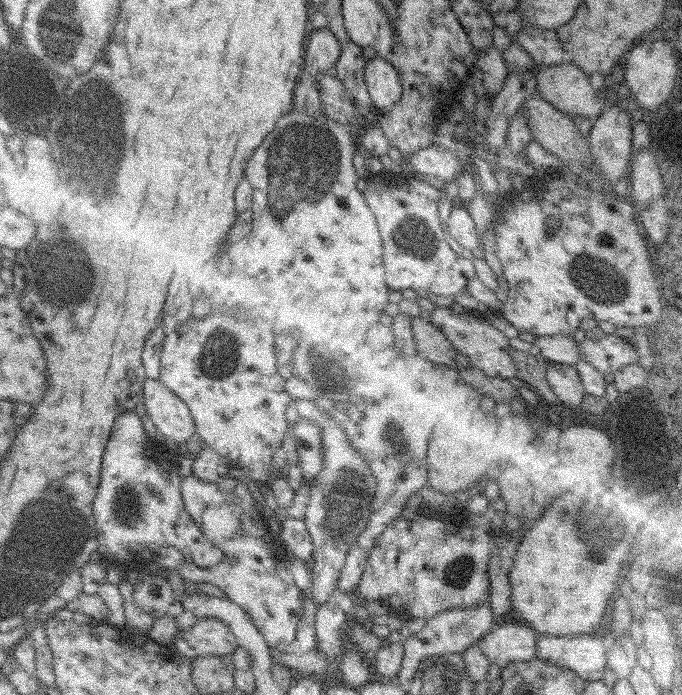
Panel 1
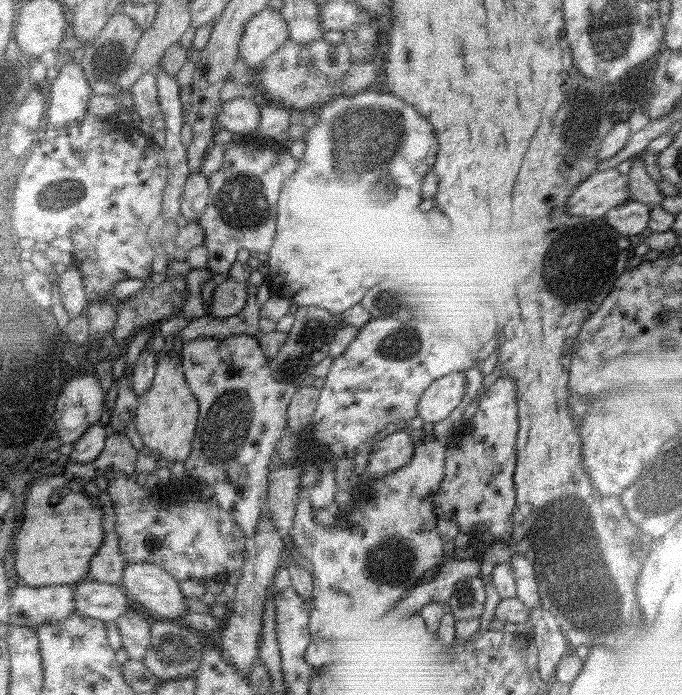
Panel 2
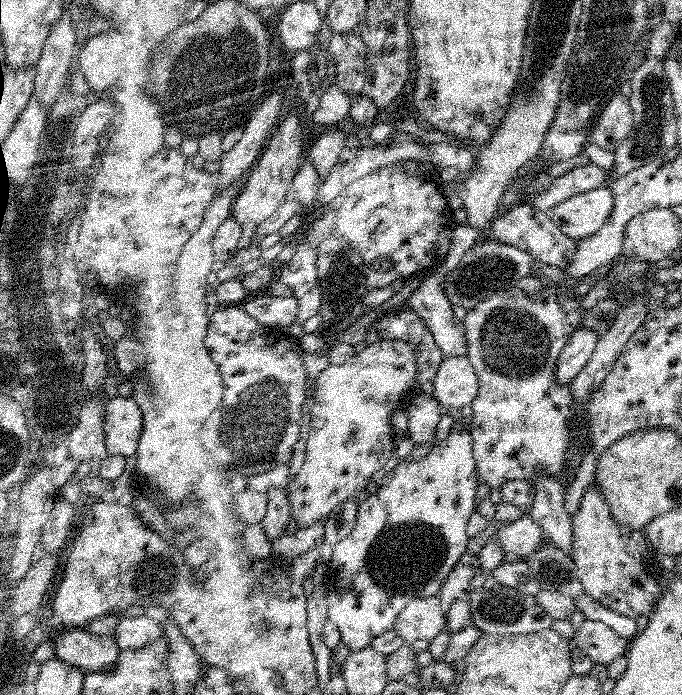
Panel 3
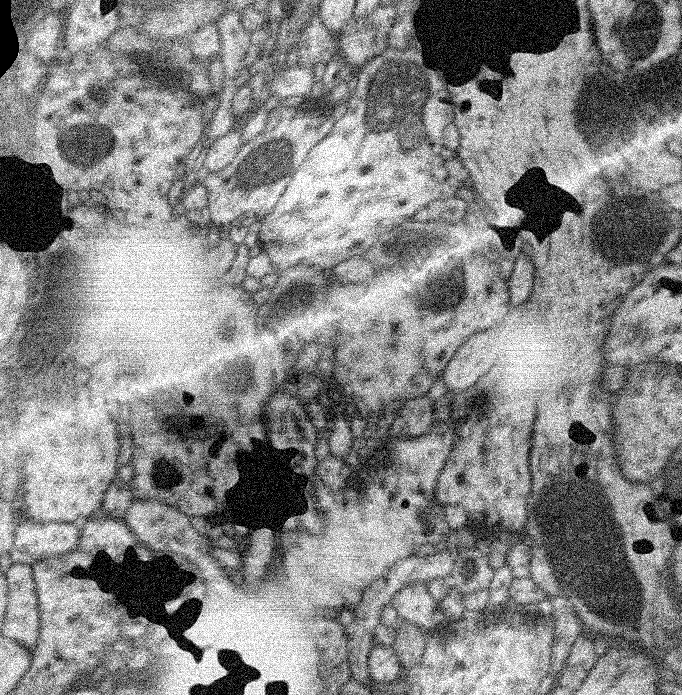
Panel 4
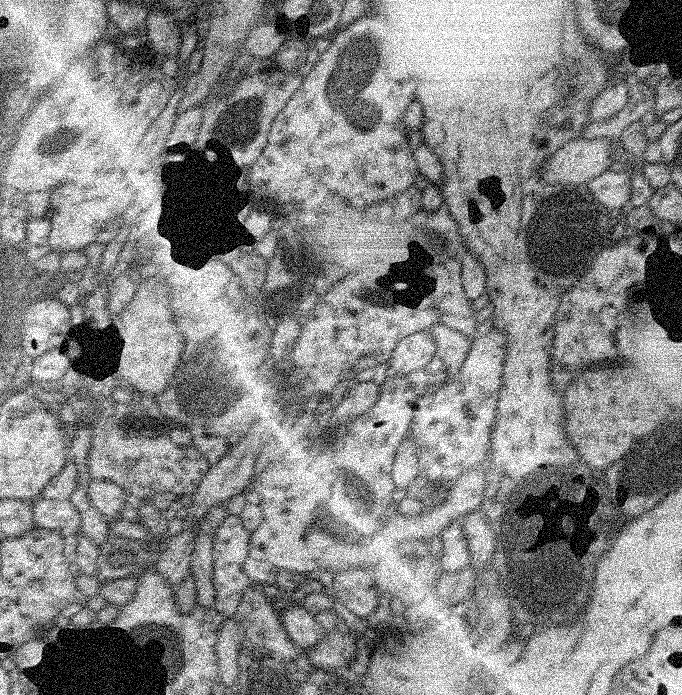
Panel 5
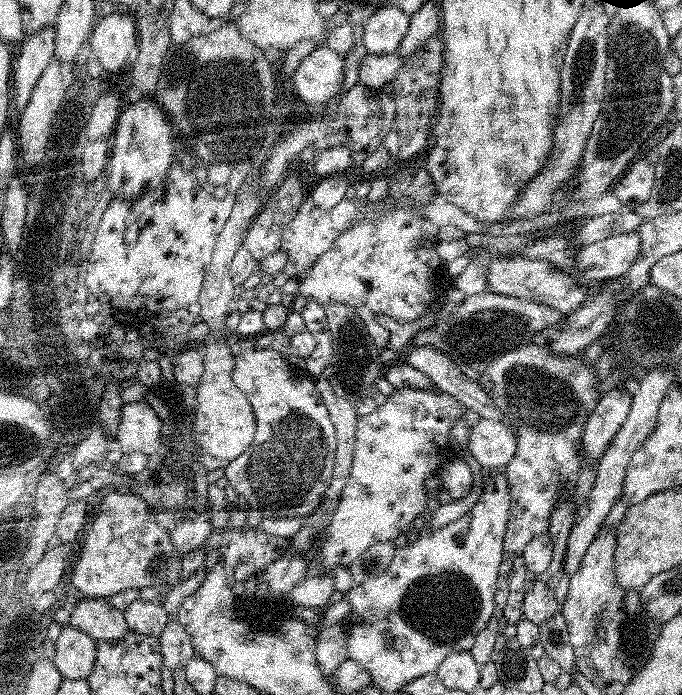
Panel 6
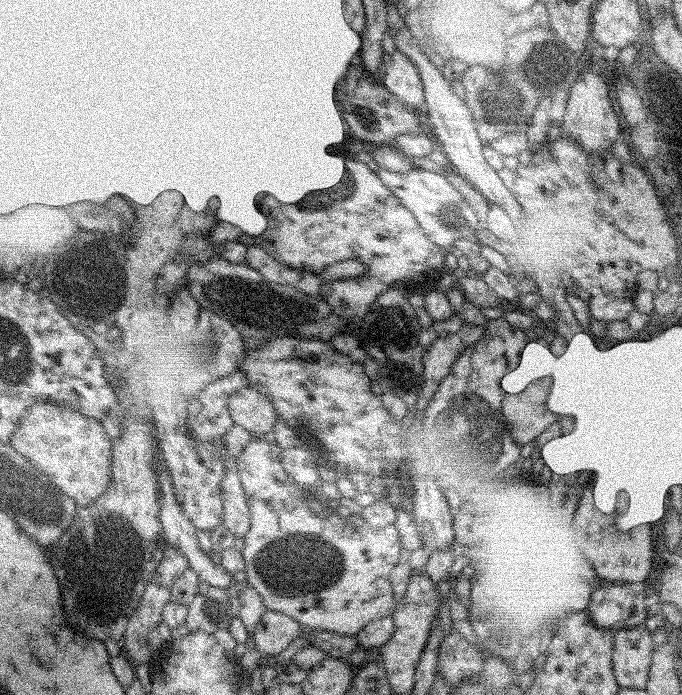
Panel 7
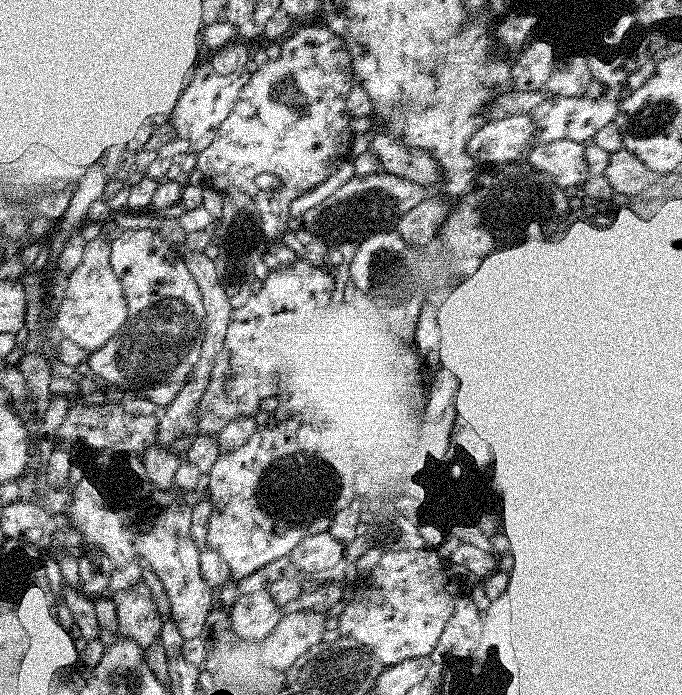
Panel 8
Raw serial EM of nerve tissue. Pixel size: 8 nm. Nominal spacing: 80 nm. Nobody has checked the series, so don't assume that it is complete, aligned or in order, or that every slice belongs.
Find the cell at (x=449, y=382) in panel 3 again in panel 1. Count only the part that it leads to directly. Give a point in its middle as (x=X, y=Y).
(x=171, y=418)

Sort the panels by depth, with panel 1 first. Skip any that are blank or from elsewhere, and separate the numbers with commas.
1, 4, 2, 5, 7, 8, 6, 3

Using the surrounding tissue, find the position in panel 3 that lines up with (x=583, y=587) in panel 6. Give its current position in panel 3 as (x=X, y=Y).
(x=586, y=524)

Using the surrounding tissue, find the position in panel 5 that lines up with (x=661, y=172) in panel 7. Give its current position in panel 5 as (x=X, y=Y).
(x=28, y=100)

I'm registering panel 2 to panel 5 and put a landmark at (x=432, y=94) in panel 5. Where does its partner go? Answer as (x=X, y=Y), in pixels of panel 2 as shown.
(x=445, y=167)

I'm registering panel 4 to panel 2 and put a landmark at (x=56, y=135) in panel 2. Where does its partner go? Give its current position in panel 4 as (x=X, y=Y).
(x=74, y=70)

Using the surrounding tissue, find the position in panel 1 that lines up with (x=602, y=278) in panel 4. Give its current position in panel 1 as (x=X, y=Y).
(x=76, y=334)

